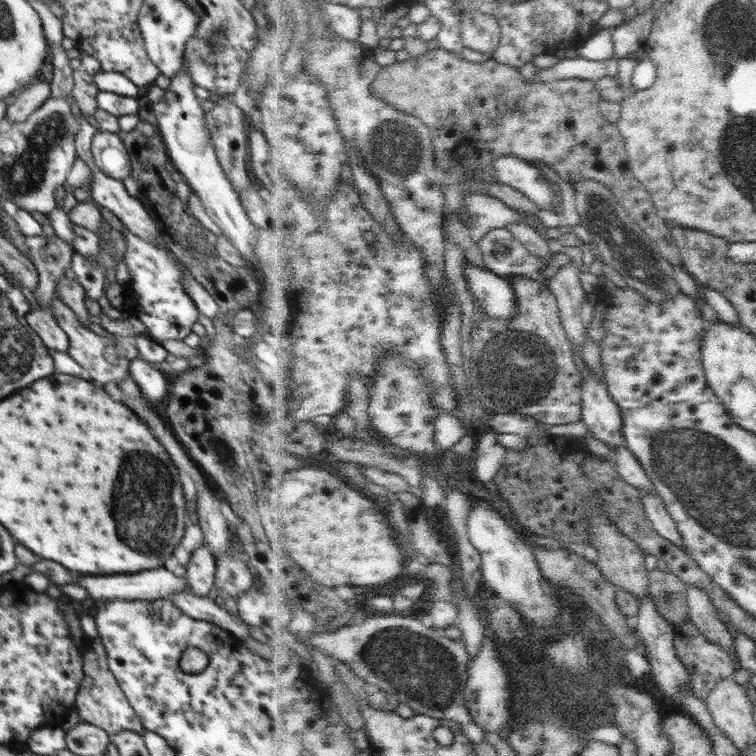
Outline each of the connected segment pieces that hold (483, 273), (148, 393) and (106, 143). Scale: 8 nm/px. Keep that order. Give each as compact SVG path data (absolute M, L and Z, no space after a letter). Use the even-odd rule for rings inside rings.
M464 260L465 278L488 317L512 320L520 310L516 289L507 277Z
M134 359L129 364L129 372L142 389L146 400L156 408L156 402L162 402L171 383L171 377L167 376L162 370L154 370L149 362L142 359Z
M98 131L92 139L91 149L95 166L116 180L124 180L131 174L128 152L119 133Z

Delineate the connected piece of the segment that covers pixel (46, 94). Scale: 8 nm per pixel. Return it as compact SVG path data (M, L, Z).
M39 79L37 84L20 90L7 106L5 118L10 122L27 119L46 99L51 97L51 84Z

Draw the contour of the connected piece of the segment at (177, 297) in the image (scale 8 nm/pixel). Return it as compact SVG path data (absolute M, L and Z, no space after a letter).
M128 230L120 233L126 242L123 261L130 275L127 289L130 292L130 300L140 309L136 317L147 326L150 338L158 343L164 340L184 340L192 332L200 313L181 283L186 266L162 241L144 240Z

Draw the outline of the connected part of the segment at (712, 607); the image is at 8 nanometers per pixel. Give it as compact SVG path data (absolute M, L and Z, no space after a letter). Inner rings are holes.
M690 585L689 603L692 605L692 618L698 625L701 632L718 647L726 649L729 652L735 652L737 642L732 640L730 632L718 617L719 611L711 594L708 594L703 588Z

